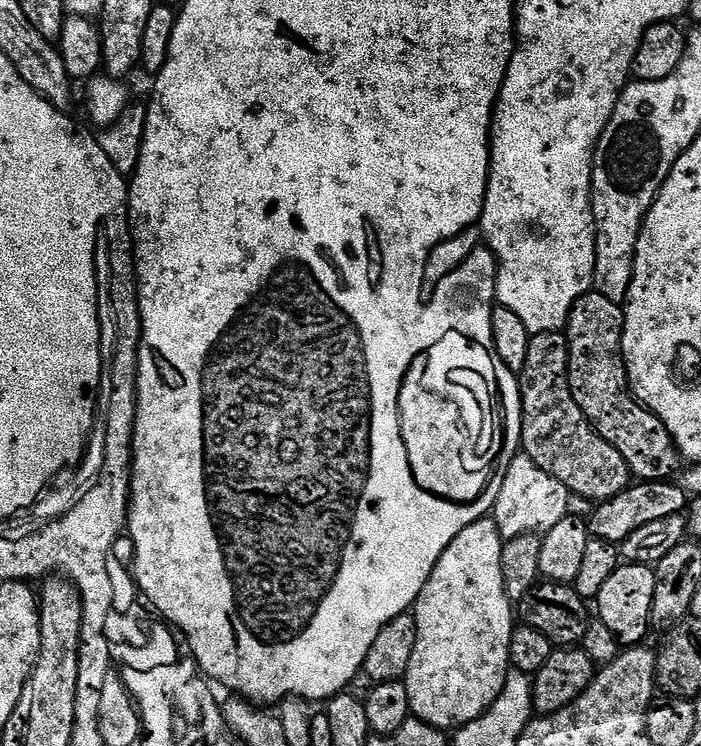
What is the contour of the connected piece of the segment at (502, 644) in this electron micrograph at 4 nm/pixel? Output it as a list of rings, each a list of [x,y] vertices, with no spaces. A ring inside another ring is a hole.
[[[481,518],[475,520],[473,524],[465,526],[461,532],[456,535],[454,542],[450,542],[450,546],[446,546],[446,550],[442,554],[442,558],[434,566],[434,570],[430,574],[430,578],[426,582],[426,586],[420,591],[420,598],[414,608],[416,618],[416,641],[414,642],[414,654],[410,658],[410,666],[406,673],[406,683],[408,693],[410,694],[410,702],[412,703],[412,716],[416,720],[424,720],[425,723],[435,725],[439,729],[448,730],[451,724],[453,726],[461,726],[470,723],[472,719],[482,715],[493,702],[503,694],[508,680],[508,668],[512,664],[512,629],[514,621],[512,621],[513,601],[508,599],[508,591],[504,585],[504,575],[502,574],[502,550],[504,549],[504,537],[501,536],[495,519]]]

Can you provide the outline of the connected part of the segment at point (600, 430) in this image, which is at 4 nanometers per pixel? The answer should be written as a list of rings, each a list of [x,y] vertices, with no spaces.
[[[595,290],[582,295],[573,304],[564,328],[564,337],[568,341],[568,383],[597,434],[622,454],[629,473],[637,481],[672,480],[681,467],[682,457],[663,422],[632,395],[620,351],[623,331],[621,305]]]

